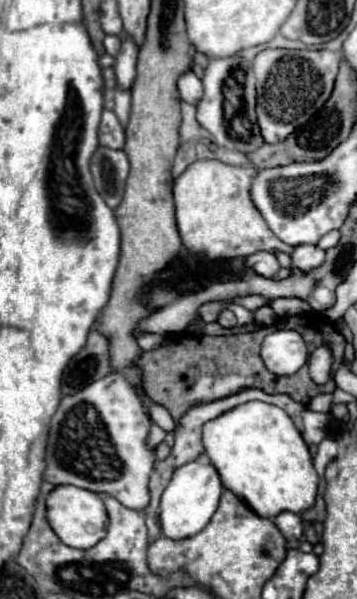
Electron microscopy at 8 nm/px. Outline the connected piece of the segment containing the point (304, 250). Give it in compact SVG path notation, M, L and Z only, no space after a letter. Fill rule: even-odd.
M299 245L299 247L295 247L291 261L293 261L293 267L297 267L301 271L319 269L319 265L323 265L323 261L325 261L325 251L319 249L317 245Z

